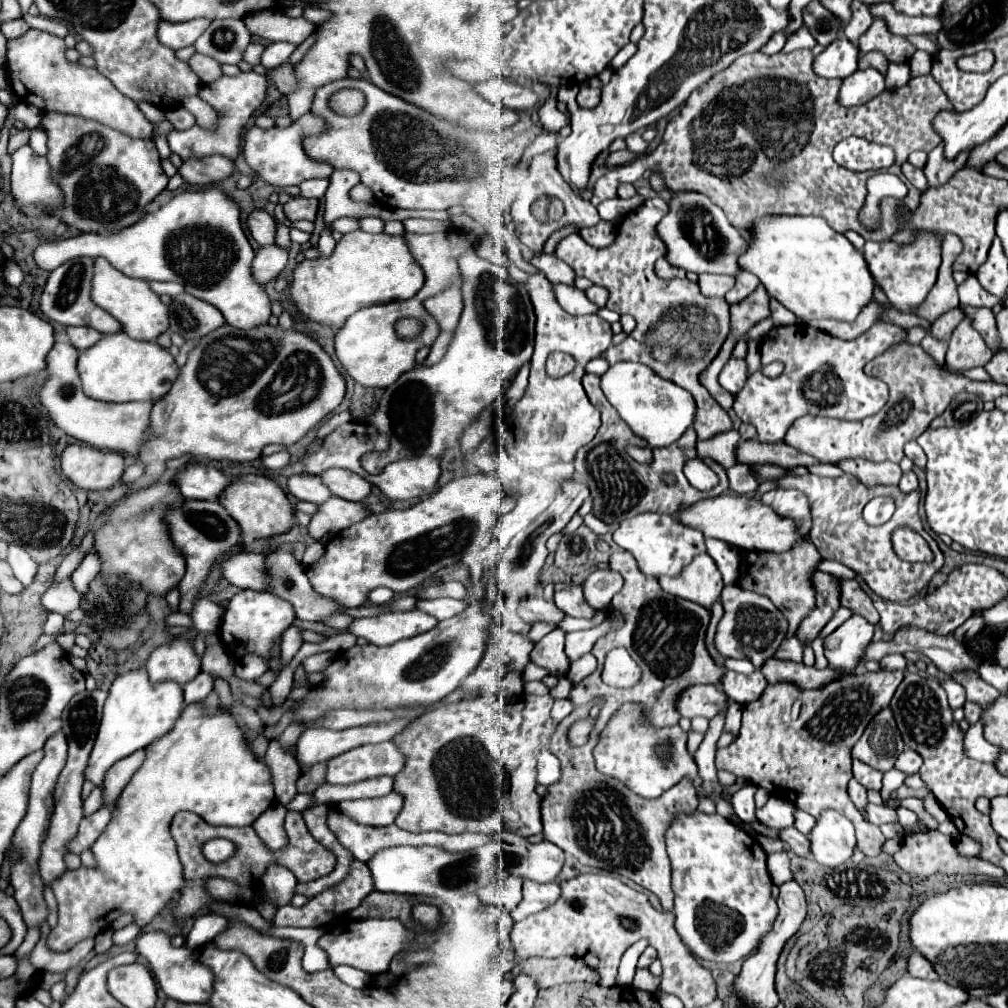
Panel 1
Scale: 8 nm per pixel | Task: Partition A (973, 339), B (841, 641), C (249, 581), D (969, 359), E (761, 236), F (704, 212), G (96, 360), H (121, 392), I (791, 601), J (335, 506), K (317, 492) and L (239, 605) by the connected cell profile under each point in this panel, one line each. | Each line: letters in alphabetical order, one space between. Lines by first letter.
A D
B
C
E
F
G H
I
J
K
L

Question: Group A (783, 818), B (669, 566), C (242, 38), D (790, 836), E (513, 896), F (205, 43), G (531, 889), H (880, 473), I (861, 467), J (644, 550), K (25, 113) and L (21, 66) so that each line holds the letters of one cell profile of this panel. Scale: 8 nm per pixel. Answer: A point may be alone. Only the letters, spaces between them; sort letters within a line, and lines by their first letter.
A
B J
C F
D
E
G
H I
K
L

